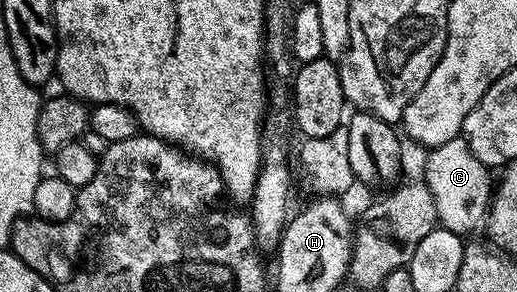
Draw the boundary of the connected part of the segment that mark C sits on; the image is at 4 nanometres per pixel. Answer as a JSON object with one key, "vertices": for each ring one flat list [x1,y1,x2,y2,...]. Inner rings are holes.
{"vertices":[[461,136,448,140,447,144,433,147,427,154,429,156,422,178,432,192,439,225,463,236,469,235,468,232,477,227,479,229,489,211,494,190,489,167,472,154,466,139]]}

